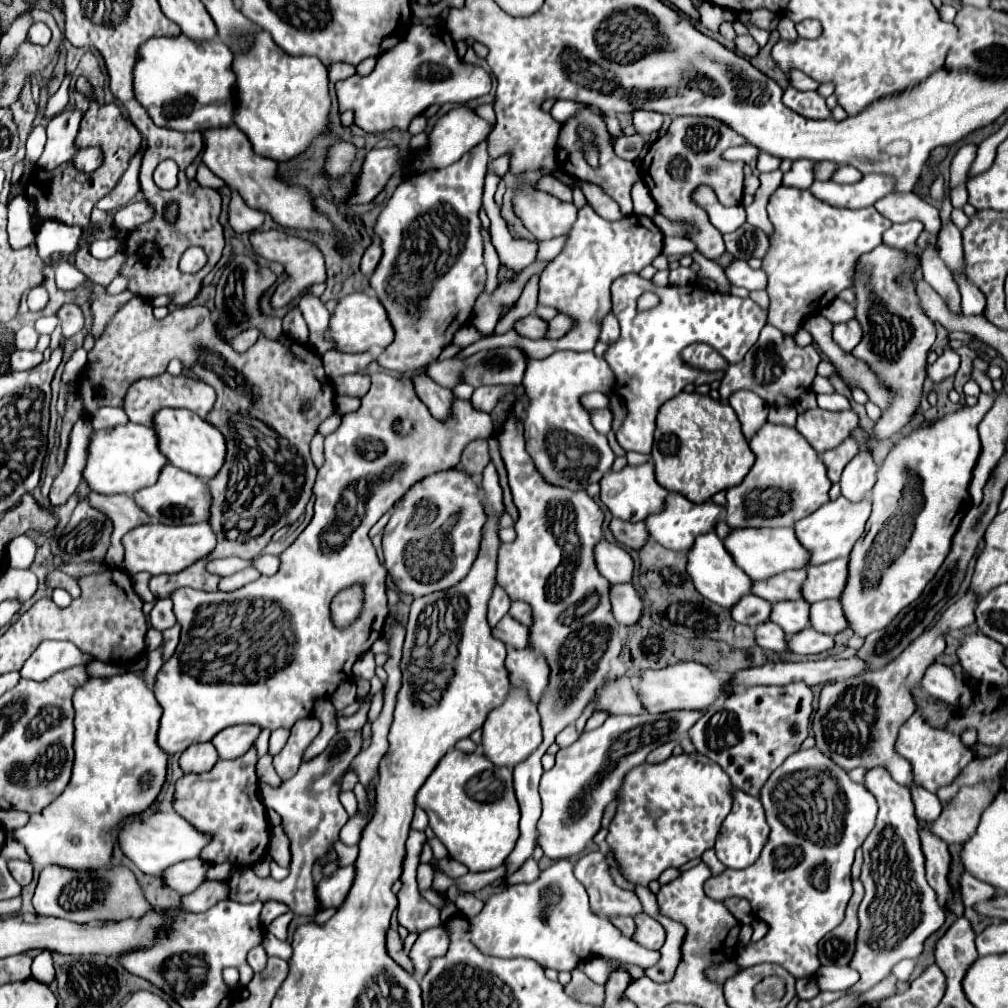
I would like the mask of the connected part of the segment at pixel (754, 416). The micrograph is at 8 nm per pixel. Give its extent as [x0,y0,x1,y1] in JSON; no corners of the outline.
[730,390,768,440]

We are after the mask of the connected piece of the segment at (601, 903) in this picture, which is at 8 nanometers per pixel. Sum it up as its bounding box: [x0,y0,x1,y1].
[574,852,642,918]

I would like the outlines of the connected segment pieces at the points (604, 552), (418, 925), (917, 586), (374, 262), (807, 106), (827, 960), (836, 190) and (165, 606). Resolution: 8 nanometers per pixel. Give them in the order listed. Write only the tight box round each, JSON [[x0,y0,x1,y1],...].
[[596,540,634,584],[398,832,440,934],[840,392,994,636],[360,240,382,274],[784,86,830,120],[820,880,864,966],[810,174,896,208],[150,598,176,630]]

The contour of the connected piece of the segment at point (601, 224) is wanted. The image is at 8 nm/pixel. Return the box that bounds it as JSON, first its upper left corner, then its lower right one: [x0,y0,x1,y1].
[457,204,664,358]

